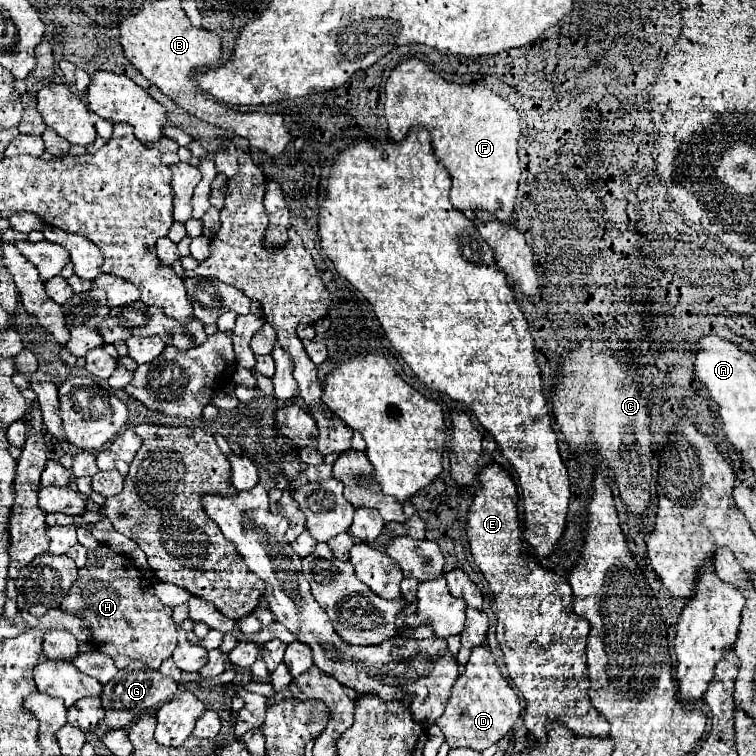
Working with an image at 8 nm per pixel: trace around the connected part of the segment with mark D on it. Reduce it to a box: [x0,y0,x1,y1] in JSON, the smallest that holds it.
[437,646,521,750]

